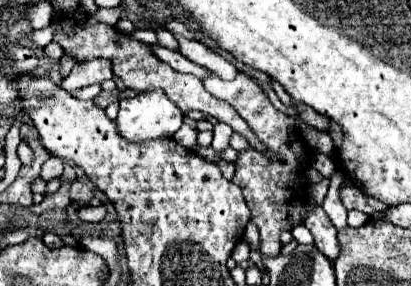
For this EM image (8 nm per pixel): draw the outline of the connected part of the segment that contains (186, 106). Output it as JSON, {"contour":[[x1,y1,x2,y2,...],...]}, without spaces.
{"contour":[[73,24,73,26,65,26,63,32,69,32,71,28,75,28,73,40,67,38,67,36,55,36,53,40,55,40,57,44,61,44,63,50,73,52,73,56,75,56,77,60,85,62,85,60,93,60,93,58,107,58,107,60,111,60,111,64,113,64,113,72,123,80,123,84,125,84,127,88,139,90,139,92,141,92,141,90,155,90,155,88,161,88,161,90,167,92,169,98,173,98,173,102,175,102,177,106,181,106,183,112,189,112,189,110,205,112,205,114,217,118,219,122,229,124,229,126,231,126,237,134,241,134,255,150,267,154,269,158,277,158,277,154,265,148,265,144,253,134,253,130,249,128,249,124,247,124,243,118,239,118,239,114,233,112,233,108,231,108,227,102,215,100,215,98,203,88,203,84,201,84,201,80,199,80,197,76,181,74,181,72,173,70,169,64,157,60,157,58,151,54,151,50,149,50,147,44,127,38,127,36,123,36,121,32,115,32,115,28,113,28,113,26,107,26,107,24,97,24,97,26,89,26,89,28,85,28,83,24]]}

